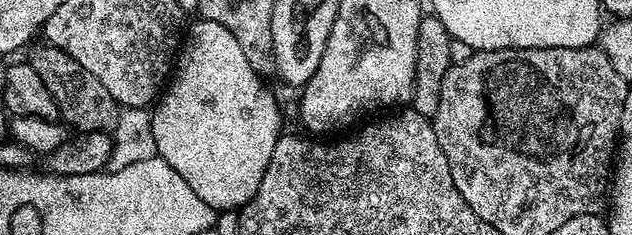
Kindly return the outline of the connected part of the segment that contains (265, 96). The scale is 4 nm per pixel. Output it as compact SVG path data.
M203 19L187 26L182 37L182 48L174 62L174 72L155 102L152 130L156 144L155 156L160 157L198 194L198 199L210 203L217 211L239 211L258 191L262 175L274 155L276 141L282 132L280 105L267 89L265 78L259 77L250 67L242 47L222 23Z

